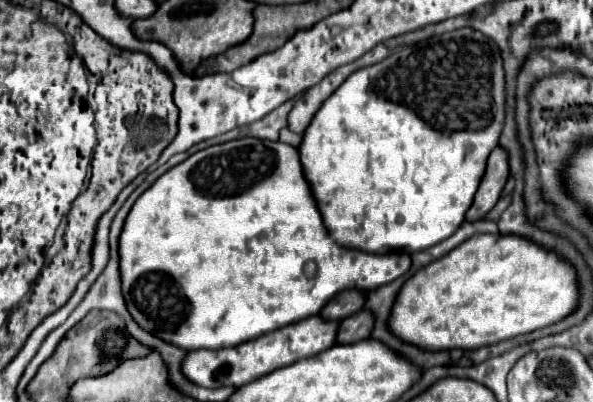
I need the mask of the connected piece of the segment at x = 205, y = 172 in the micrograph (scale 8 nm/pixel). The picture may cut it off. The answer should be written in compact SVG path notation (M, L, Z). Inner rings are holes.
M243 137L235 139L223 145L213 145L203 151L193 153L189 159L183 163L175 165L167 173L163 173L133 205L131 213L125 219L123 233L119 237L119 253L121 253L121 279L123 279L123 293L125 301L129 305L129 311L133 319L145 329L151 331L153 335L161 337L163 341L169 341L171 345L177 345L185 351L195 351L195 349L223 349L223 347L233 347L245 341L251 341L253 337L261 337L273 329L281 329L289 323L297 323L305 317L317 315L329 299L333 299L339 291L343 289L365 289L371 291L375 287L387 285L389 281L395 281L397 277L405 275L411 267L411 255L403 251L393 251L393 253L363 253L359 249L349 249L339 245L337 241L331 239L323 217L317 209L315 197L311 193L311 185L305 179L303 165L299 161L299 149L281 141L269 141L269 139L257 139L257 137ZM309 261L317 263L317 273L313 277L307 277L305 265Z

